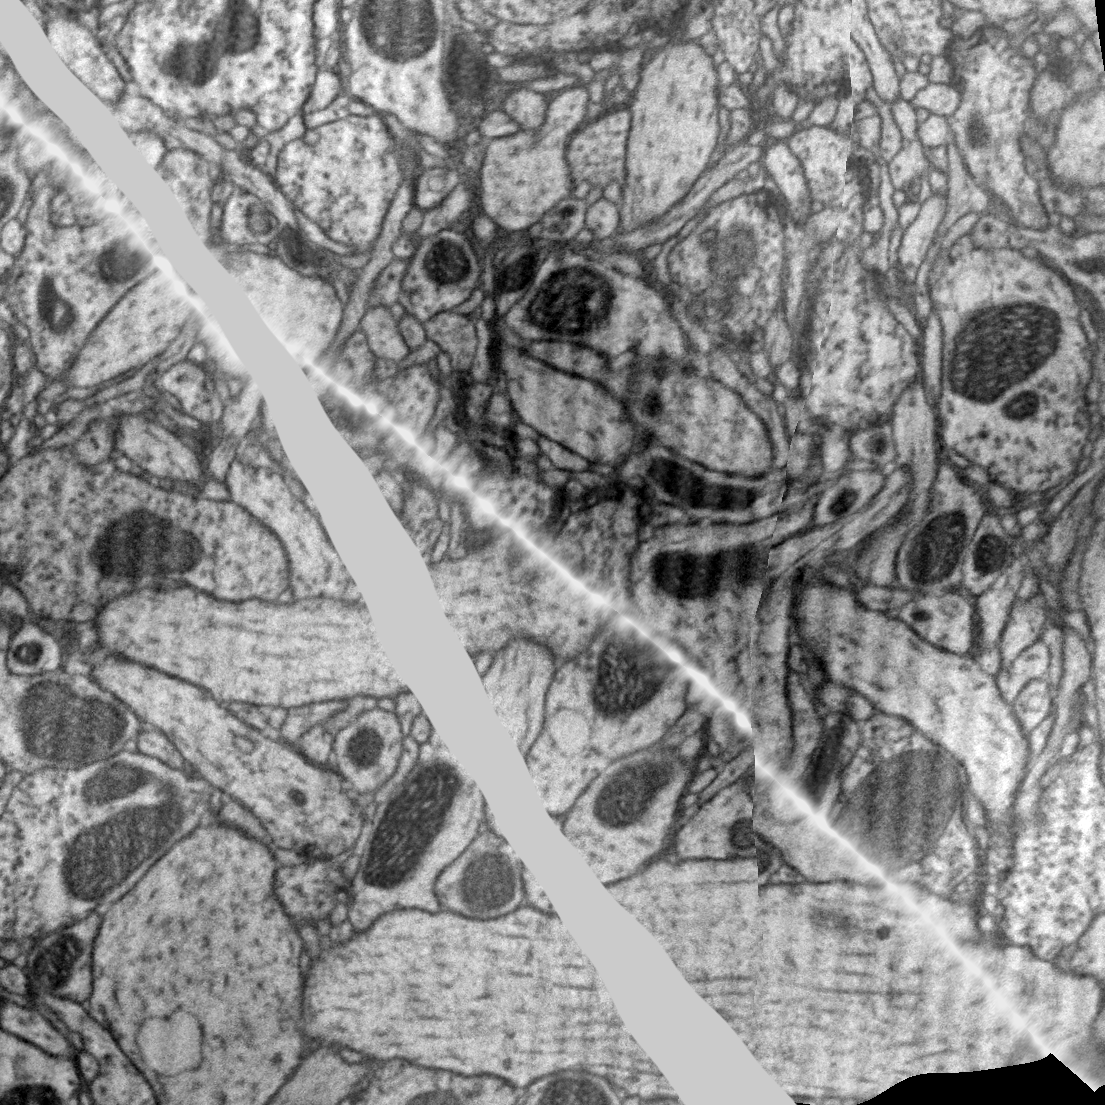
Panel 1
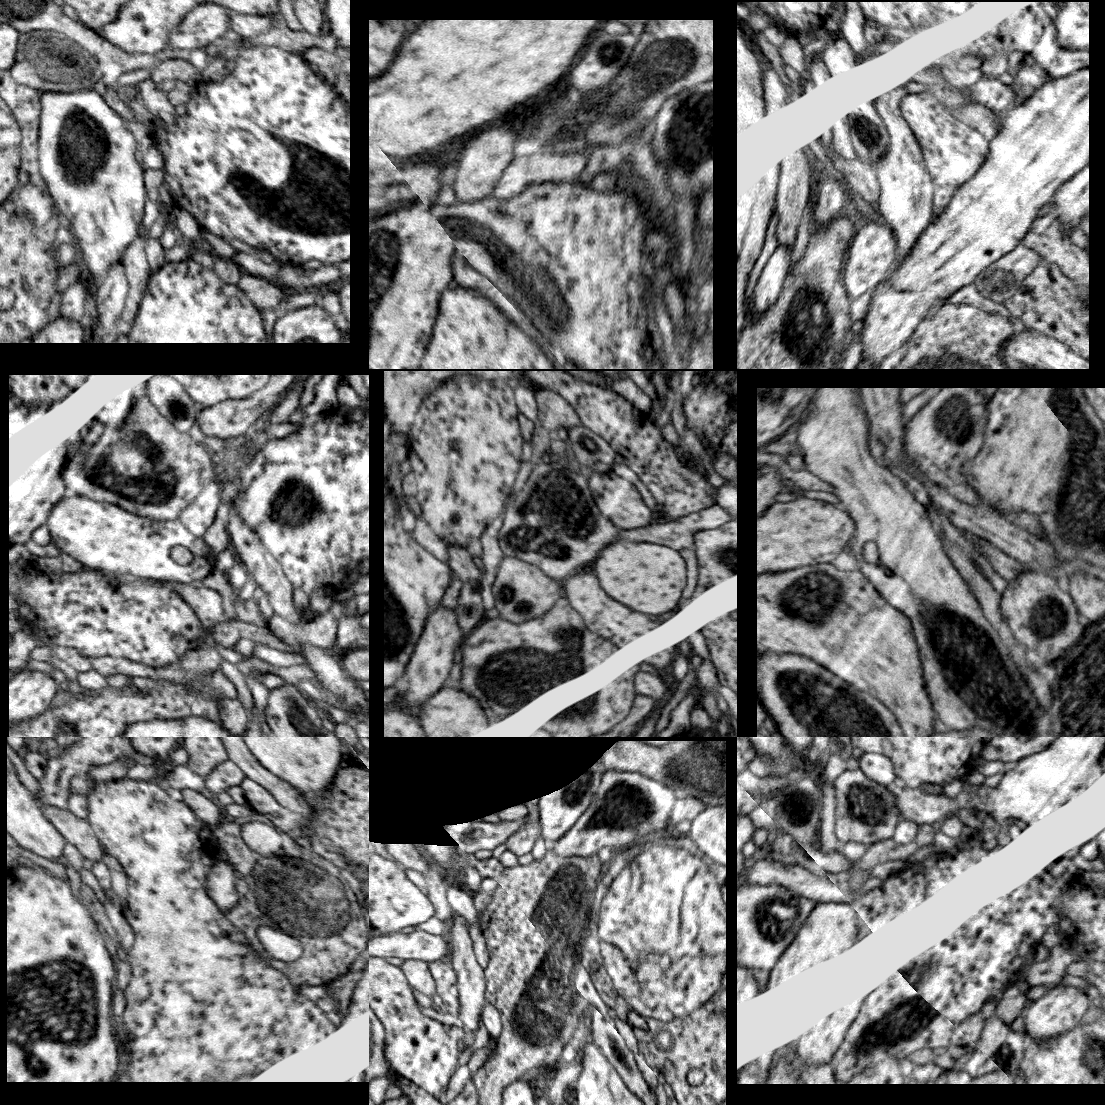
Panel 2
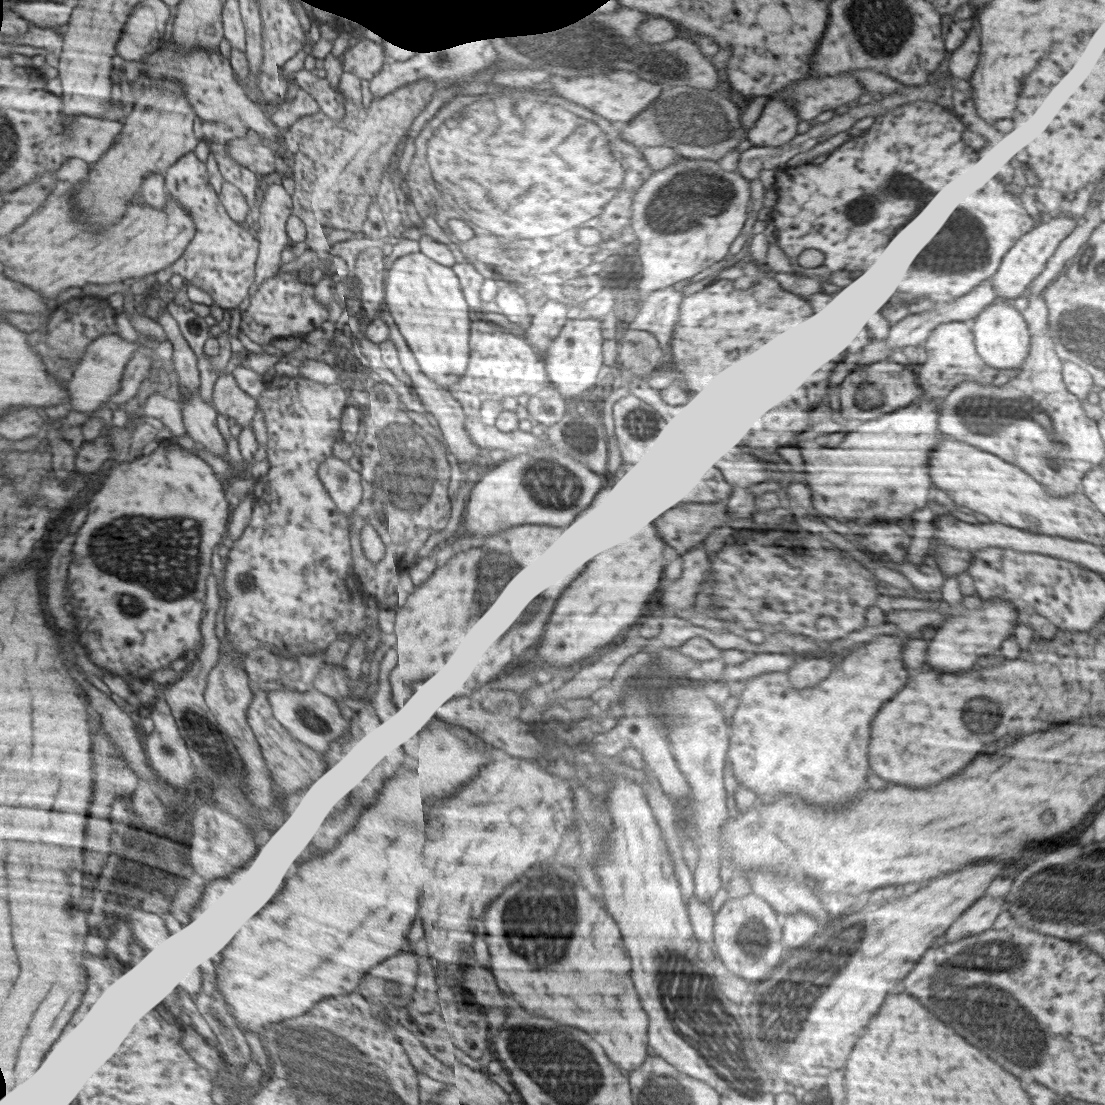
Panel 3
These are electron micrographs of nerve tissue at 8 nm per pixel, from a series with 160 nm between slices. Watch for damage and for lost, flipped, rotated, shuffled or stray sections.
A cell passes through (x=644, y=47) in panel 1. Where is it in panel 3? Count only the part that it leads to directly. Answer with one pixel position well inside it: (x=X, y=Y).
(x=473, y=281)

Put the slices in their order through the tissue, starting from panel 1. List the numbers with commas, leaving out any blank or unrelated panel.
1, 3, 2

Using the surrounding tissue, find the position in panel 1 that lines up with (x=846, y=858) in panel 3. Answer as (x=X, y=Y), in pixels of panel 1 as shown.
(x=279, y=674)

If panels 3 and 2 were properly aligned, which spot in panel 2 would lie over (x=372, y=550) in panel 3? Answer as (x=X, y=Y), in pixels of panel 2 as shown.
(x=277, y=947)

